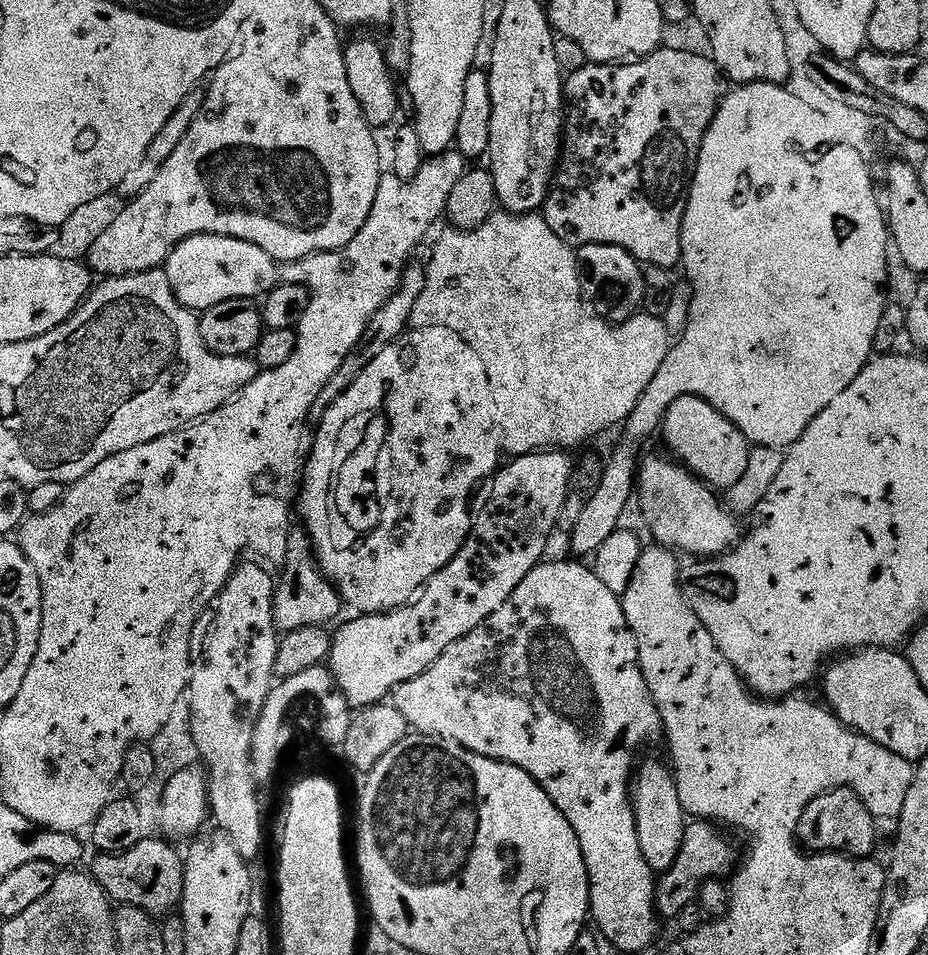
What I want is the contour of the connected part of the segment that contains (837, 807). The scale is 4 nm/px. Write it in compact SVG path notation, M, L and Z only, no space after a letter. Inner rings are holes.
M832 788L802 810L796 823L796 839L809 853L835 852L841 856L868 858L876 848L877 821L852 788Z

